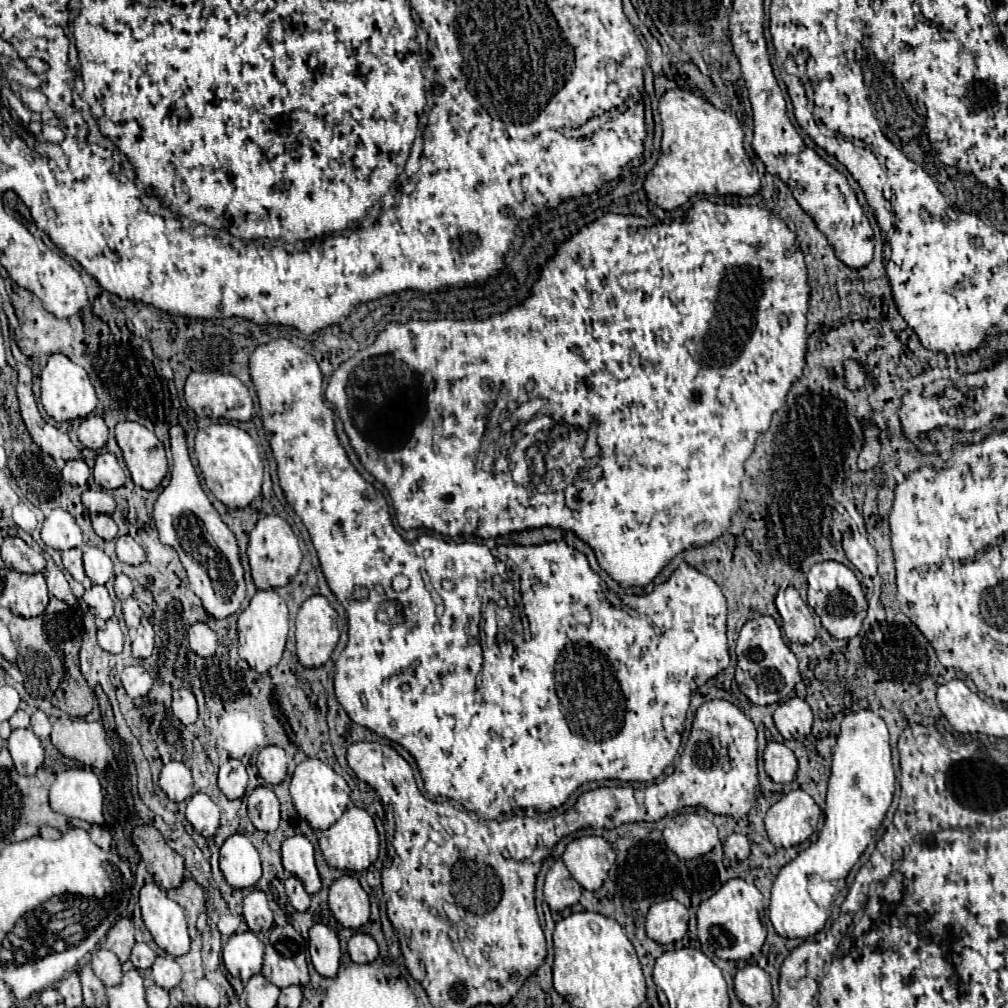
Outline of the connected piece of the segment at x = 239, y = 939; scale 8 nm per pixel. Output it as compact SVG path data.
M253 931L231 935L223 947L223 965L243 983L261 971L265 945Z

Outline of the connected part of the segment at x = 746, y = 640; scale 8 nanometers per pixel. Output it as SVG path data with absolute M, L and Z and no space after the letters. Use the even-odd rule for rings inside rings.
M769 615L751 619L743 625L737 639L735 653L737 653L735 681L751 703L757 703L757 705L779 703L793 691L795 683L801 679L797 657L785 645L779 625Z

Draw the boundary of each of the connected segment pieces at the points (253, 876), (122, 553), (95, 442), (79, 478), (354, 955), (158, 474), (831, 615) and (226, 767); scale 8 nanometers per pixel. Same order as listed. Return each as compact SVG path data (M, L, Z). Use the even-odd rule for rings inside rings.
M231 835L219 855L221 873L233 889L253 887L261 877L261 861L253 843L245 835Z
M129 535L117 539L117 557L129 565L141 565L145 561L145 549Z
M87 415L77 429L77 437L79 437L81 445L87 449L95 449L95 451L105 447L107 435L109 435L109 429L107 429L103 417L97 417L97 415Z
M77 459L77 461L67 461L65 467L63 467L63 479L69 483L69 485L85 485L87 479L89 479L89 467L83 459Z
M355 933L347 943L347 951L355 963L371 963L379 955L377 943L365 933Z
M121 421L115 427L115 439L135 485L147 491L157 489L167 473L167 457L155 433L135 421Z
M823 561L811 567L811 571L807 573L807 581L809 581L807 601L815 609L815 613L821 617L823 627L837 639L855 637L863 625L863 619L867 617L867 599L855 573L843 563Z
M227 759L219 767L219 789L227 799L239 799L245 795L247 771L245 765L237 759Z

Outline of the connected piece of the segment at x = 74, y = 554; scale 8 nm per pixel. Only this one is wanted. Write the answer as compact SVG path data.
M69 549L69 551L63 551L61 557L63 557L63 565L65 569L71 573L71 577L75 581L83 581L85 579L85 569L83 569L83 559L81 559L81 549Z

